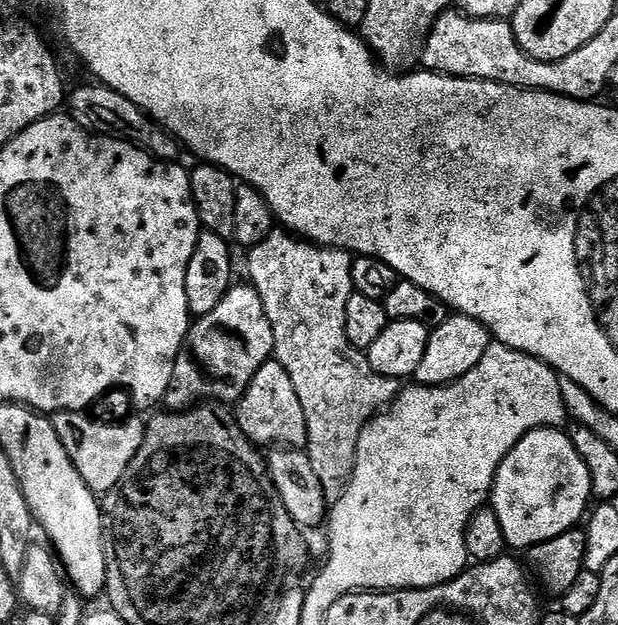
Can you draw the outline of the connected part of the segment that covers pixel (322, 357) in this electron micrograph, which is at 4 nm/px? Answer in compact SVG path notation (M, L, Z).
M273 231L247 254L247 273L250 284L261 295L265 315L273 327L274 360L289 371L297 399L305 412L307 443L305 452L321 479L328 502L339 500L351 482L359 432L377 412L387 408L400 392L401 385L394 377L382 377L367 361L364 350L354 349L345 335L345 307L352 295L352 254L345 249L324 249L300 239L287 231Z

